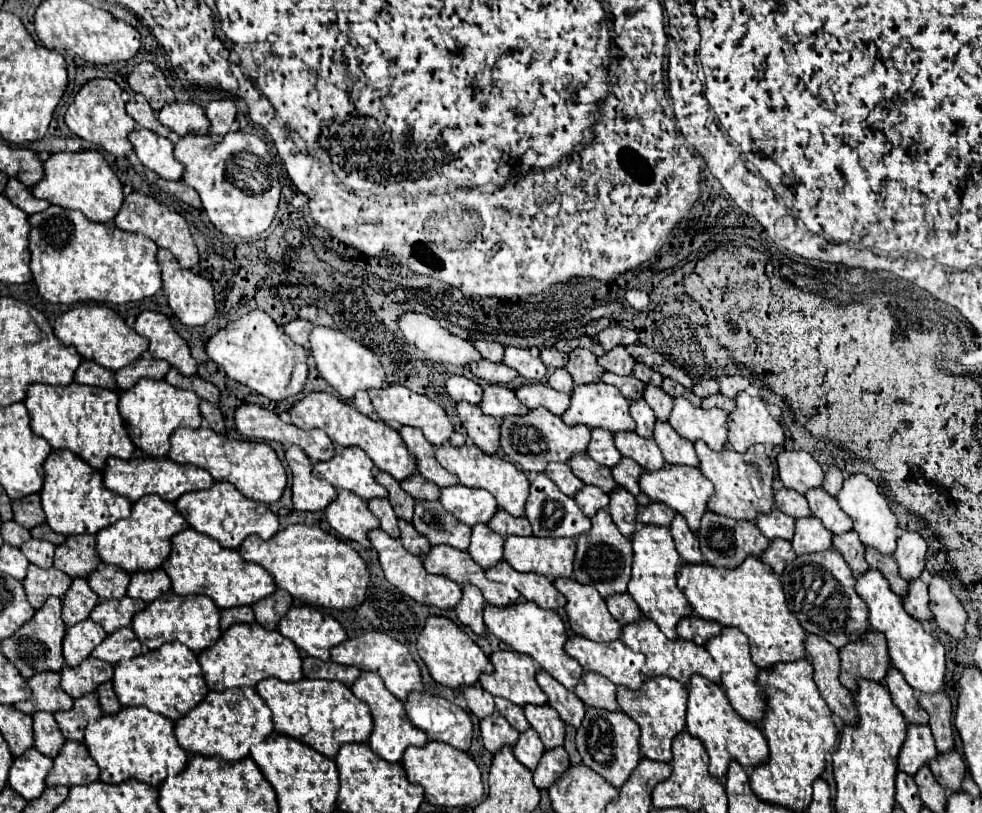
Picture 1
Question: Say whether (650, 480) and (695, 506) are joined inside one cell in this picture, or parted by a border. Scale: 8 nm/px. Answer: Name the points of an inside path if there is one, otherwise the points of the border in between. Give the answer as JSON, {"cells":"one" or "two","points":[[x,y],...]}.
{"cells":"one","points":[[697,498]]}

